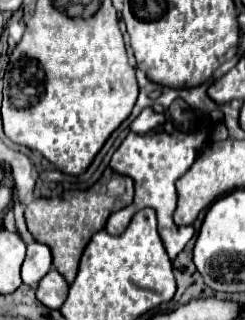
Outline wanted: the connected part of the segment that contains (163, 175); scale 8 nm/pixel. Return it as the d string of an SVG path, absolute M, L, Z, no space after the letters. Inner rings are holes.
M163 123L157 129L151 129L145 135L137 135L137 133L129 133L125 137L125 141L119 145L119 149L113 153L111 157L111 169L127 175L135 181L135 199L129 207L113 213L107 219L105 231L109 235L121 235L131 217L145 207L153 207L157 211L157 221L159 221L159 235L165 243L167 255L171 259L175 259L183 247L189 243L189 239L193 237L193 227L179 227L173 223L173 211L177 207L177 189L175 189L175 181L193 165L197 153L207 145L211 137L209 127L193 127L189 131L179 131L173 123Z

